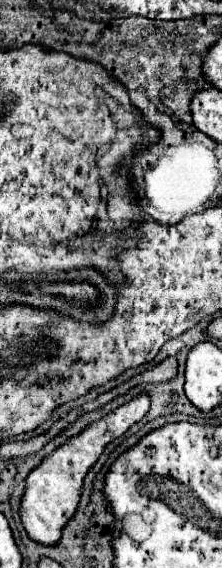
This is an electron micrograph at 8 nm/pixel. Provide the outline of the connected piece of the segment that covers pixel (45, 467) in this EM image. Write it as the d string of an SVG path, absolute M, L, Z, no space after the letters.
M146 394L136 396L132 402L116 408L112 414L104 416L102 420L90 424L82 434L70 438L64 446L60 446L54 454L42 460L42 464L30 472L26 478L26 492L22 496L22 524L28 532L28 536L44 546L56 546L64 526L74 518L78 510L78 502L82 496L82 484L86 474L92 470L104 448L116 440L118 436L126 434L128 428L144 418L144 414L150 408L150 398Z

